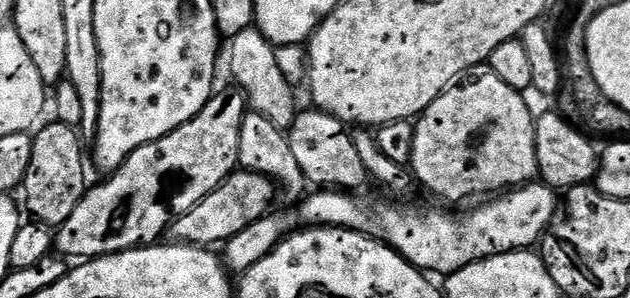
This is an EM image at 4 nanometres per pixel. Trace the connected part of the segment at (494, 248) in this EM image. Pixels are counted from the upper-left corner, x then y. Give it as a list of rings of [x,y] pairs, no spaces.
[[[542,181],[526,182],[514,190],[482,200],[469,207],[474,209],[466,213],[445,207],[424,209],[421,205],[403,205],[407,203],[397,199],[384,201],[381,197],[361,197],[365,195],[340,189],[322,188],[311,193],[300,202],[302,205],[298,209],[289,209],[286,213],[270,211],[230,238],[223,249],[225,268],[230,274],[243,275],[290,233],[296,233],[302,227],[332,227],[365,233],[382,241],[426,274],[448,275],[477,260],[536,246],[559,211],[558,192]]]

